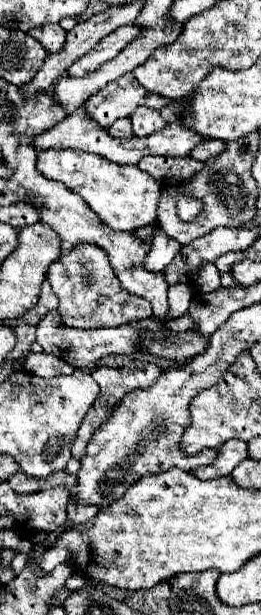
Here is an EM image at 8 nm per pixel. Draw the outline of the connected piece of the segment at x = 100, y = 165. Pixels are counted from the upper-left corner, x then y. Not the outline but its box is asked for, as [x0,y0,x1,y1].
[37,151,161,231]

